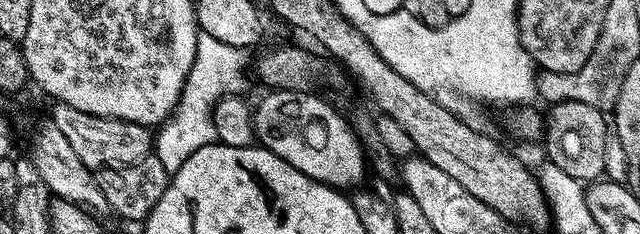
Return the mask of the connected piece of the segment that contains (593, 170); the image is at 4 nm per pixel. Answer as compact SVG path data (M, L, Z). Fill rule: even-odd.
M568 100L568 101L559 101L555 102L554 104L551 104L549 106L550 111L547 110L547 113L545 114L545 125L544 125L544 135L543 135L543 142L546 143L546 151L549 155L547 157L549 159L549 162L553 165L556 165L559 167L560 170L564 171L566 175L570 175L571 178L576 179L577 181L581 183L592 183L596 180L599 180L600 178L603 178L605 176L605 151L606 151L606 143L607 139L610 136L610 123L608 120L608 123L605 119L607 117L605 115L605 112L603 110L600 110L598 108L592 108L589 104L586 103L578 103L576 100Z

